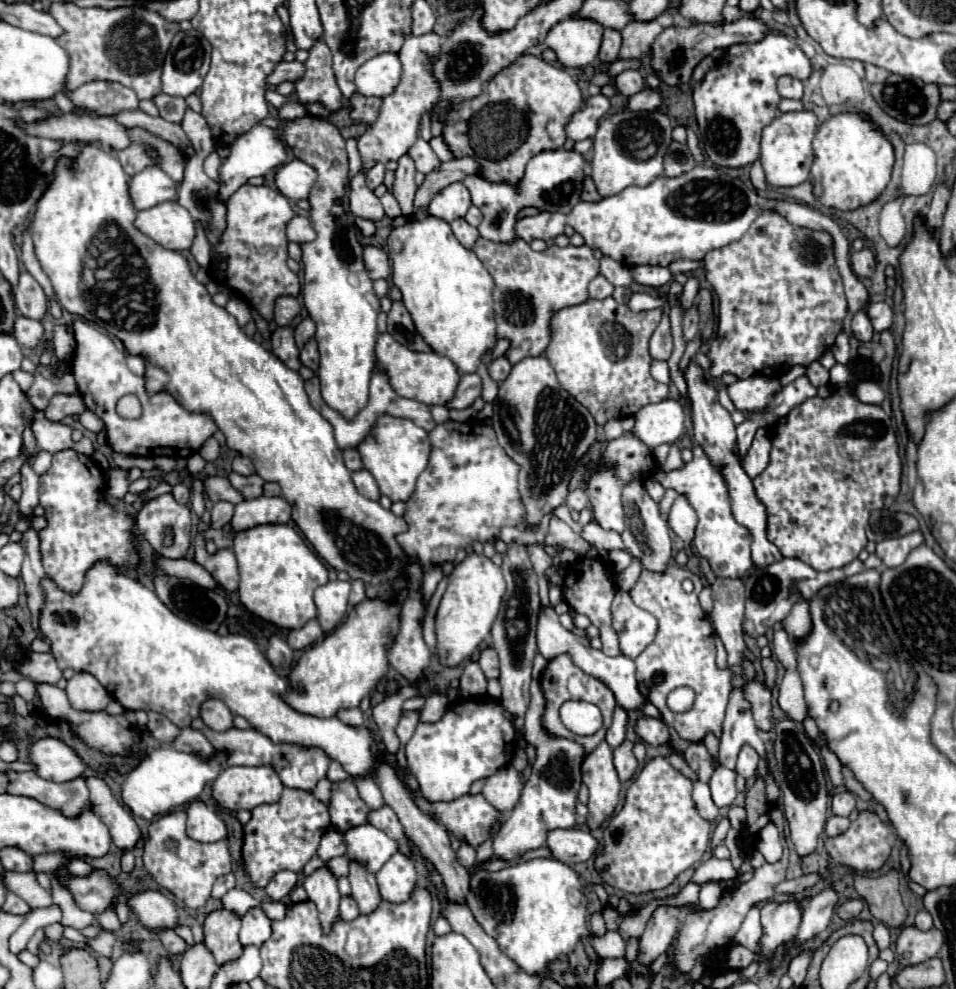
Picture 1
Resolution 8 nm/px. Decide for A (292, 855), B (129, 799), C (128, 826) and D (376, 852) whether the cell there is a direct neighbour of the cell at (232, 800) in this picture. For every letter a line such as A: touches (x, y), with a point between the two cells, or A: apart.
A: touches (270, 803)
B: touches (219, 773)
C: apart
D: apart

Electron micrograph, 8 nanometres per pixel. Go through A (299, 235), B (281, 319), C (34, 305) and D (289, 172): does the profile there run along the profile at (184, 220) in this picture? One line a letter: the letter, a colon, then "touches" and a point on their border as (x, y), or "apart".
A: apart
B: apart
C: apart
D: apart

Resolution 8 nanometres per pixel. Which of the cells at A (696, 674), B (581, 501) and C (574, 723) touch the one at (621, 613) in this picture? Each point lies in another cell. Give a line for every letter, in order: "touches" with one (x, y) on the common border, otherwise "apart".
A: touches (649, 613)
B: apart
C: apart

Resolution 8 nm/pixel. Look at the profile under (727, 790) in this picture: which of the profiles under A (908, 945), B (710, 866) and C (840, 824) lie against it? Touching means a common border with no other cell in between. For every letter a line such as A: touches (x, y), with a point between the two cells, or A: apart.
A: apart
B: apart
C: apart

